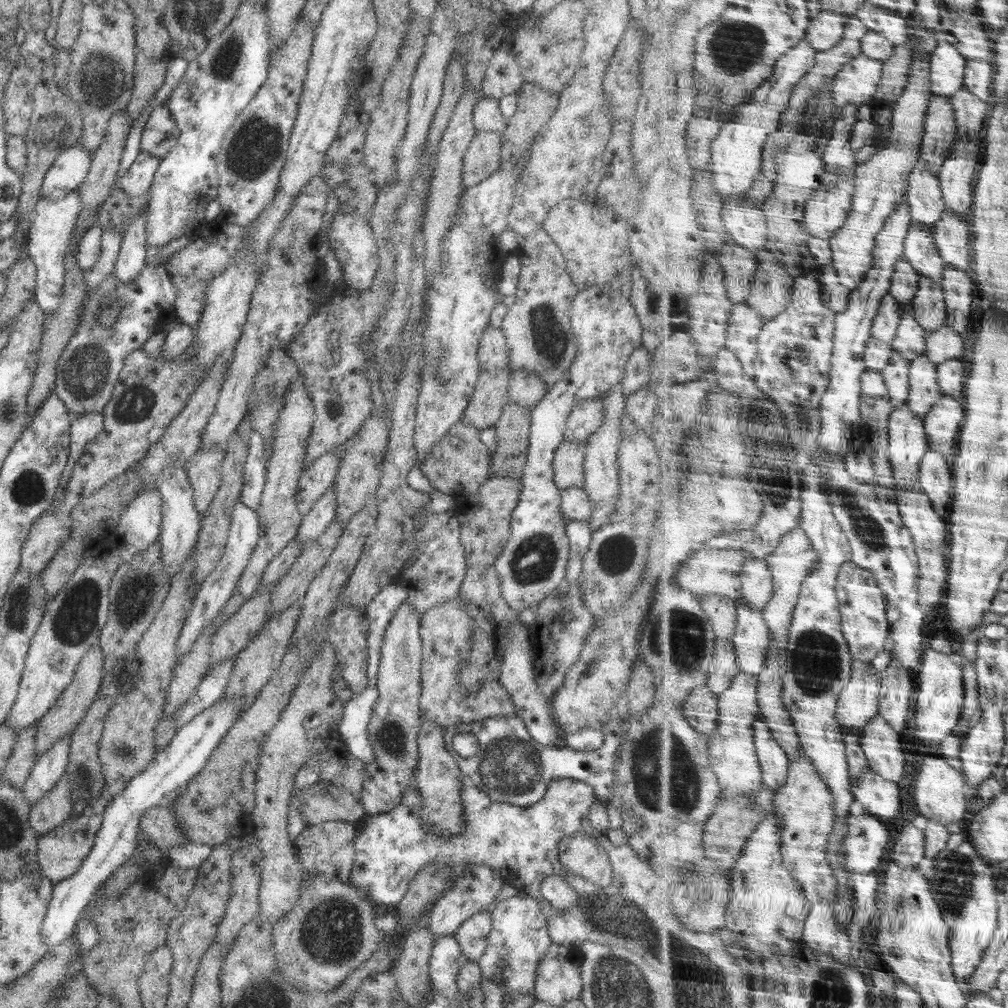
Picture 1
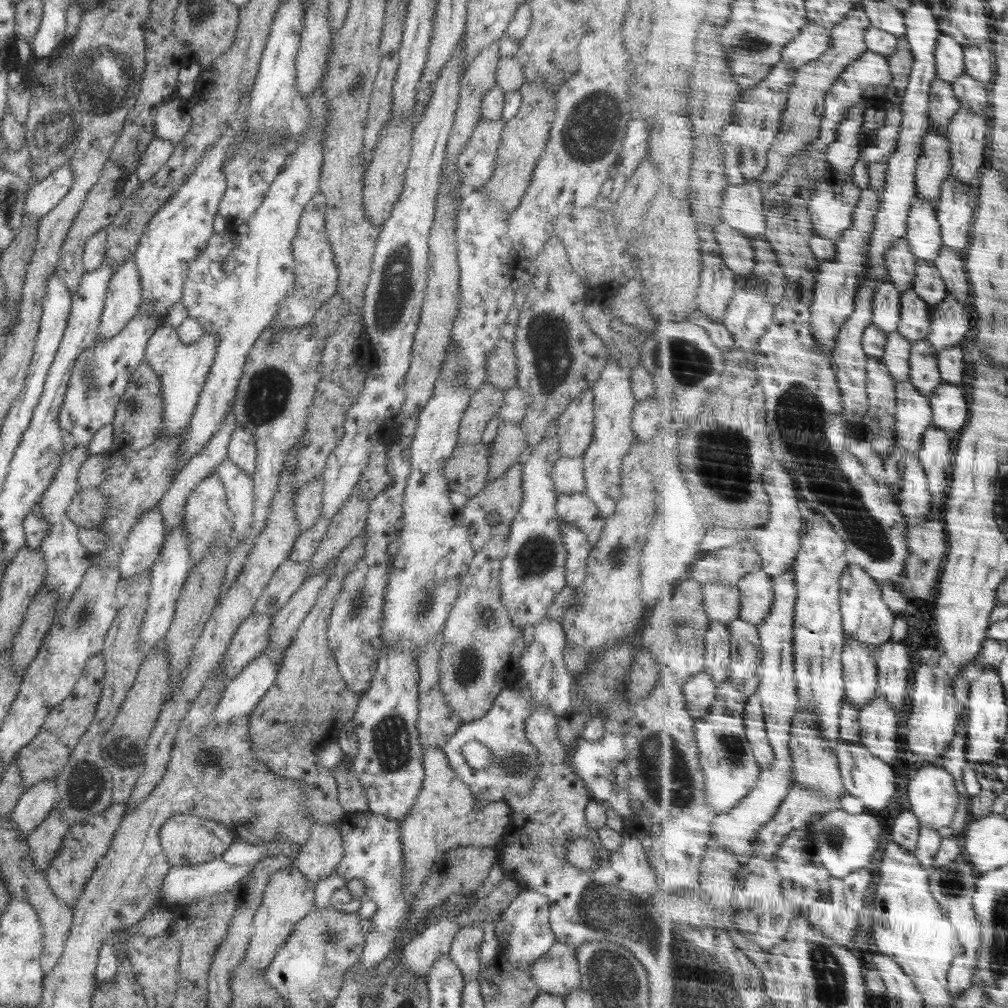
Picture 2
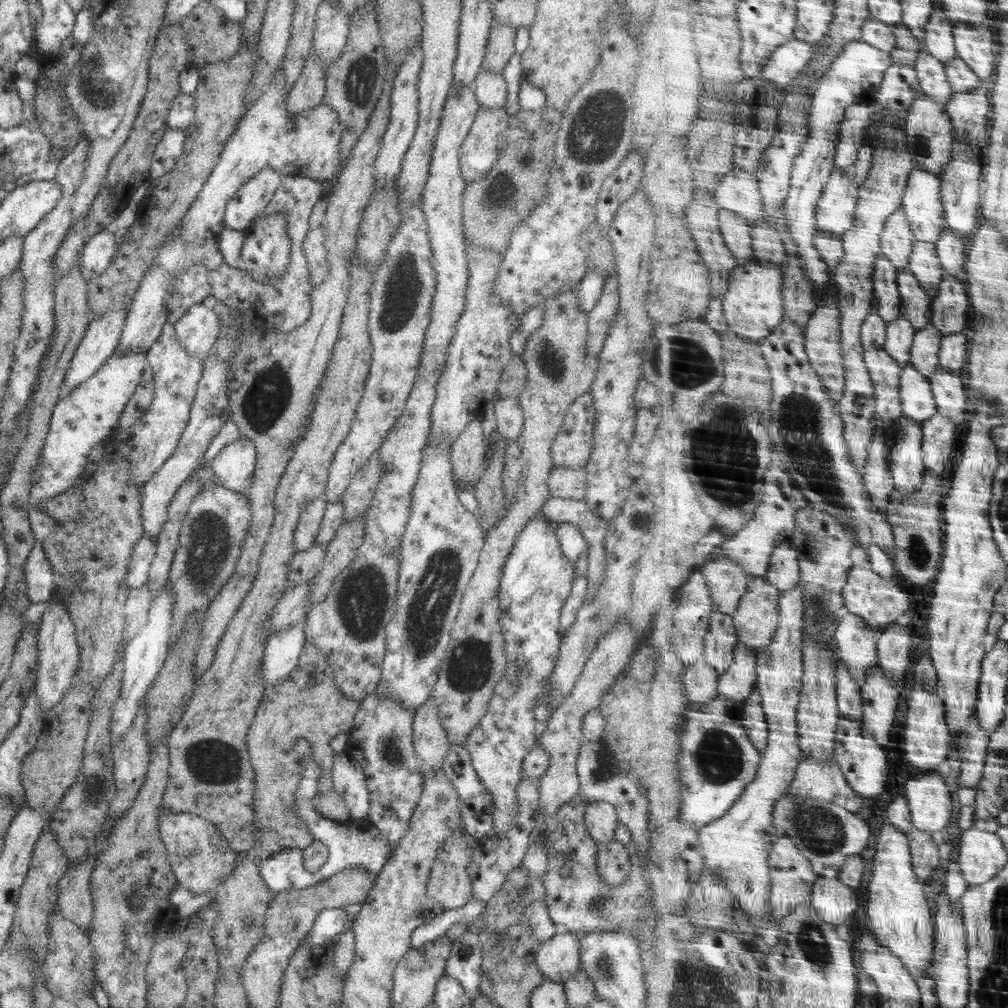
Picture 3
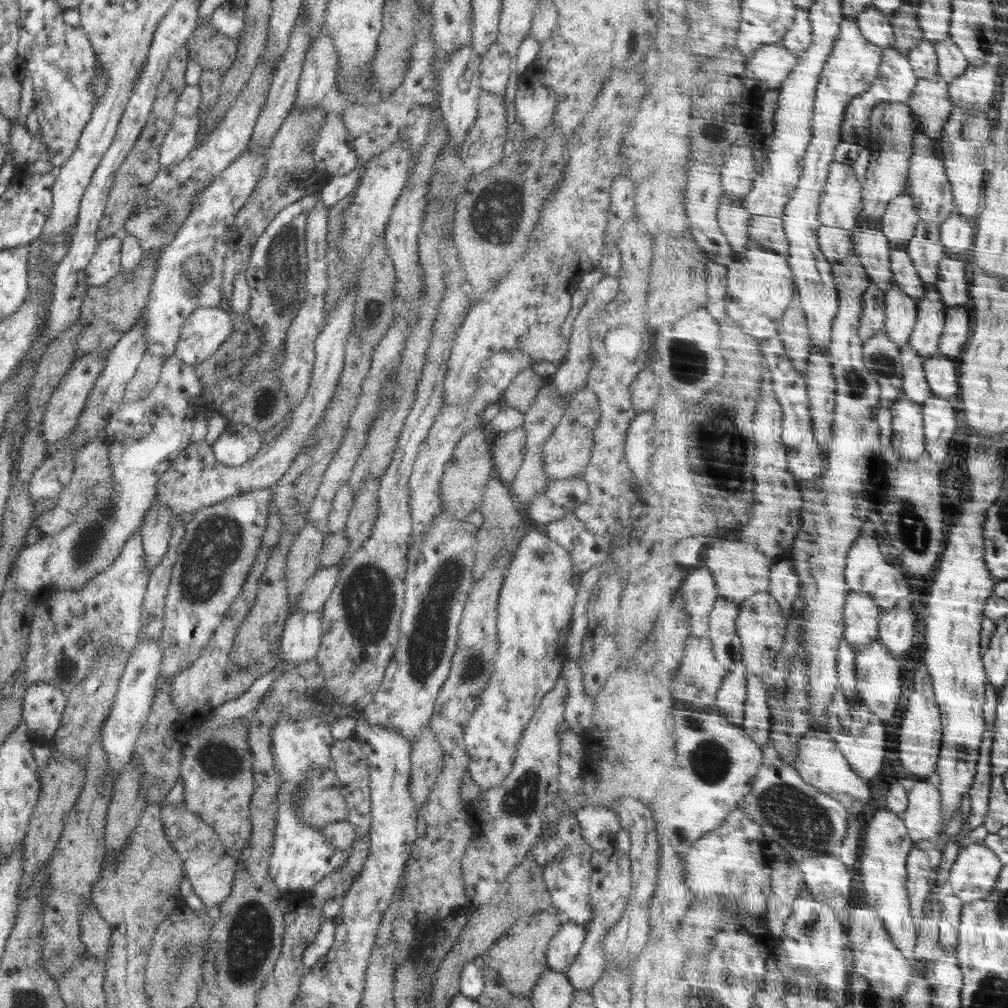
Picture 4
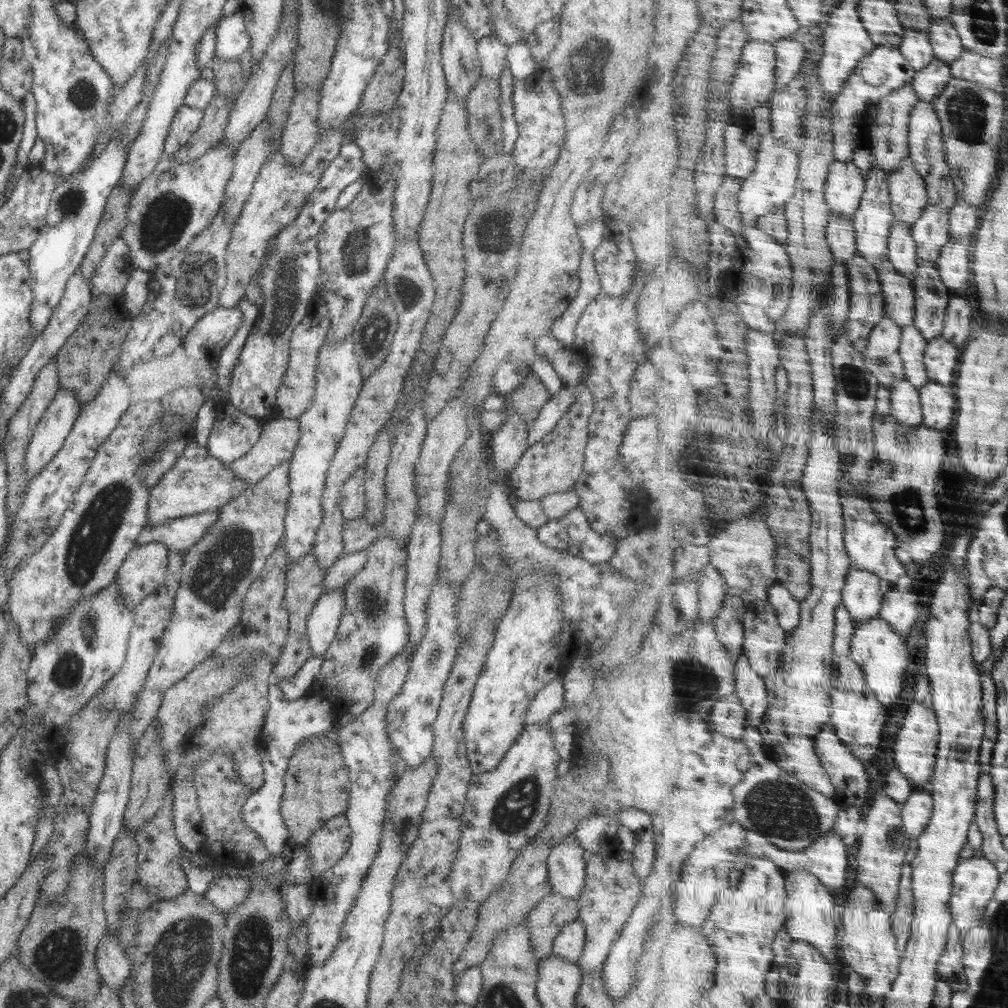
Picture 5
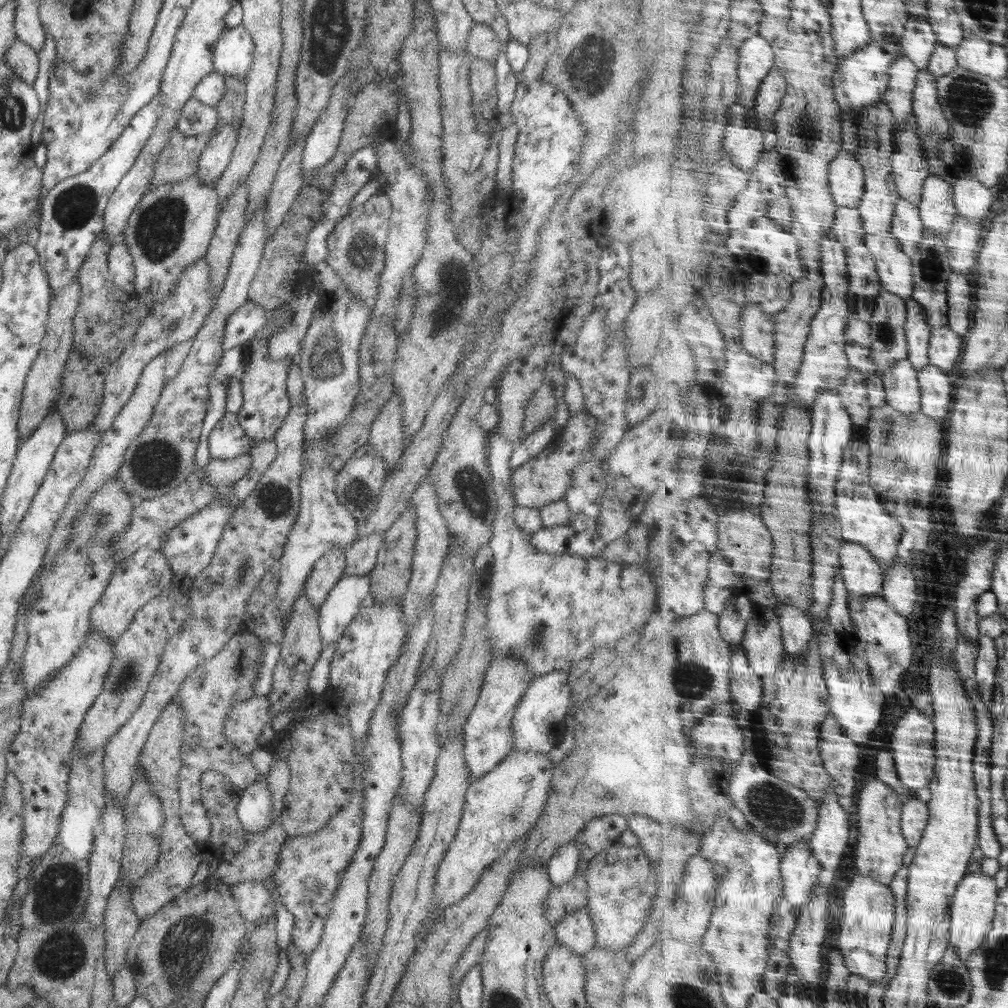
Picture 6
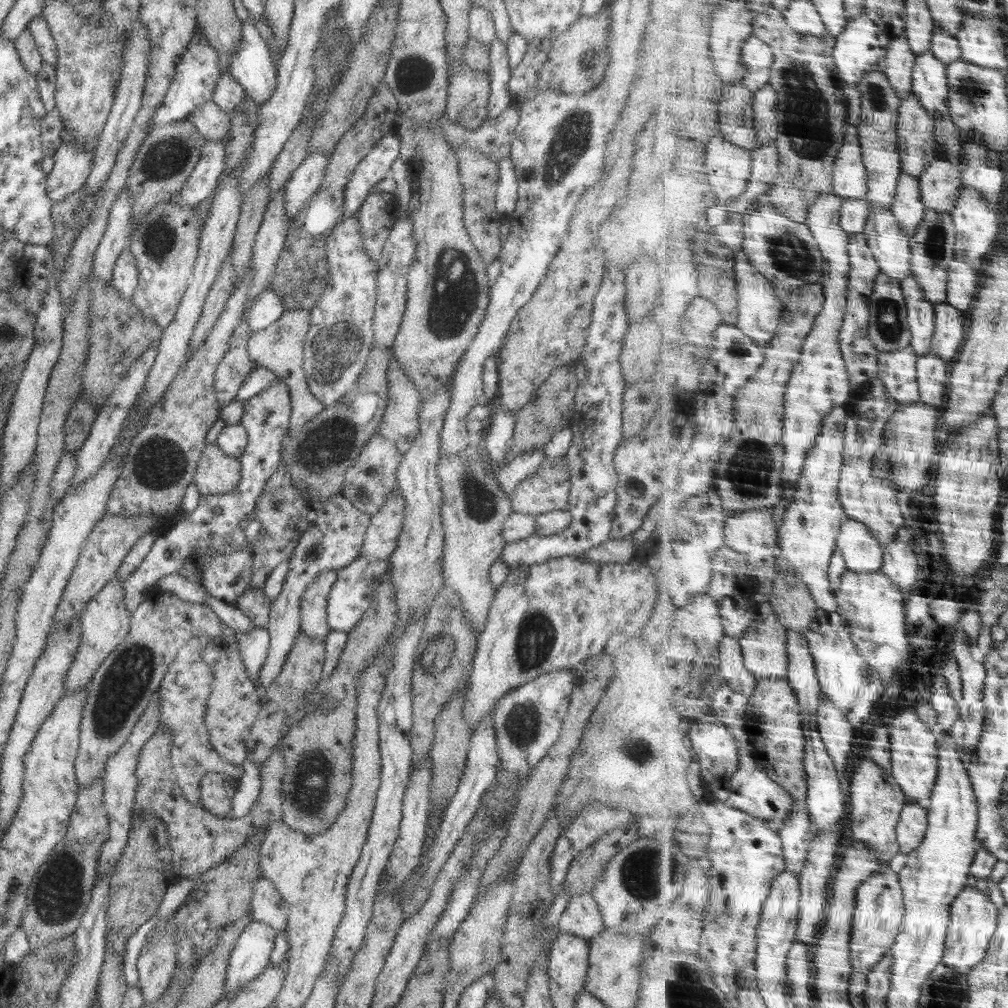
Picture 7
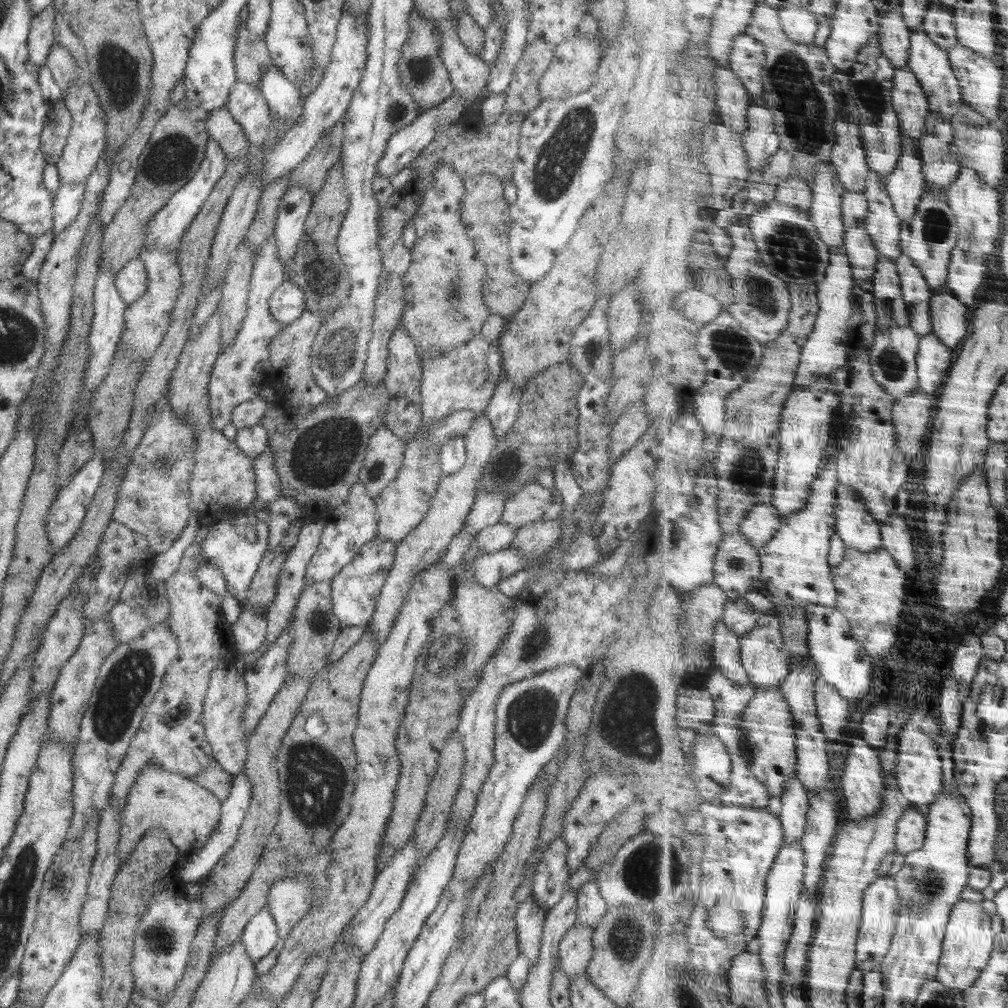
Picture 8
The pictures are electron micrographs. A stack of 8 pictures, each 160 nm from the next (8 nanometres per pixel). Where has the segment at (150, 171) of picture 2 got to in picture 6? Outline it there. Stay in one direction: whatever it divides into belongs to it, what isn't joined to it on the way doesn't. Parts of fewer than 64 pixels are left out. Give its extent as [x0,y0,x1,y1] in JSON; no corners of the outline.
[176,97,221,137]

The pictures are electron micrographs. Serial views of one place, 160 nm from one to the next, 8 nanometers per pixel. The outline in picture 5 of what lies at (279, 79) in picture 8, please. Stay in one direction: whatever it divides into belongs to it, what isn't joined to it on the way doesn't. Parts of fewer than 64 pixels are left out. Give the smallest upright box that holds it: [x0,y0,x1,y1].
[215,10,251,61]

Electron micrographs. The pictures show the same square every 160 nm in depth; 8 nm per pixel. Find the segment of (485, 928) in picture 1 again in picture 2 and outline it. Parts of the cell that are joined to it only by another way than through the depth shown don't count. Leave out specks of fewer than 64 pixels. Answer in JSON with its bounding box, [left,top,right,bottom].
[448,923,484,980]

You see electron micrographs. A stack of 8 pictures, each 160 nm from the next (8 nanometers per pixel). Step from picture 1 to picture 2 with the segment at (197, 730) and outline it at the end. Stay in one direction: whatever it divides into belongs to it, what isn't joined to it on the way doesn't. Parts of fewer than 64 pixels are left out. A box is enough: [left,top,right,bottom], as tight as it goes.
[214,650,285,725]

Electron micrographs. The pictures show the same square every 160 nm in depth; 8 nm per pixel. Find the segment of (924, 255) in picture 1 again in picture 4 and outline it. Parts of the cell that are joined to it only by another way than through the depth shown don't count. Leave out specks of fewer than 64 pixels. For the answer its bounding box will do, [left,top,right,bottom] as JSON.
[909,132,957,224]

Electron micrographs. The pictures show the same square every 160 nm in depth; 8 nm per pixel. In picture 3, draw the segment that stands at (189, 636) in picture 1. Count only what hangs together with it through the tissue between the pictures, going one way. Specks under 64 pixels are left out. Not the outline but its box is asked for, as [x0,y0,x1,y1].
[210,436,258,494]

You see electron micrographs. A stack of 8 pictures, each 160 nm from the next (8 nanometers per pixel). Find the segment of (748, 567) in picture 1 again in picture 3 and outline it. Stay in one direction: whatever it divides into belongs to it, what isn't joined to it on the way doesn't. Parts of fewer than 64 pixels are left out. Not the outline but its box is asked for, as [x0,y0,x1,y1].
[733,577,782,656]

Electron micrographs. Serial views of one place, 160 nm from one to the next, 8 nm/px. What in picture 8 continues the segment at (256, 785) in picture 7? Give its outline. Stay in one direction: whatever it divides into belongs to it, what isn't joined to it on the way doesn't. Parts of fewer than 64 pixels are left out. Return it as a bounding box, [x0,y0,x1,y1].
[180,772,252,882]

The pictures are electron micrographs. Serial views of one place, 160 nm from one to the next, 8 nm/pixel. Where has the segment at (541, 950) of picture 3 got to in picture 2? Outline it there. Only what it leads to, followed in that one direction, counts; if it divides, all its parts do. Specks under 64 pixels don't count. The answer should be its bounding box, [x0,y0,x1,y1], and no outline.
[528,941,581,997]

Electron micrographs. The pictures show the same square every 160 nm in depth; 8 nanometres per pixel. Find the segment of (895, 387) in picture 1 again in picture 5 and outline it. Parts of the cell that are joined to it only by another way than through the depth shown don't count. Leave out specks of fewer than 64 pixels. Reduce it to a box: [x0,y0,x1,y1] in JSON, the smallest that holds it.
[878,258,917,326]

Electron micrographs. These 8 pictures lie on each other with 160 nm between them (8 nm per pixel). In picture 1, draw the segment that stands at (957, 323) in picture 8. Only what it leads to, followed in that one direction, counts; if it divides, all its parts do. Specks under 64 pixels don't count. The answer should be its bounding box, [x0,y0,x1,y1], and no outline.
[925,395,966,457]

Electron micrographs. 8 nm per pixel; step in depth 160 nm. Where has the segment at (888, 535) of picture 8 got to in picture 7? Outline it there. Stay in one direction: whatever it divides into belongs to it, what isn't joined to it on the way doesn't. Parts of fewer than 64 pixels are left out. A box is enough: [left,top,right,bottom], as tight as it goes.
[883,534,920,596]

